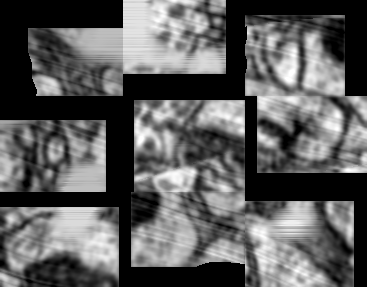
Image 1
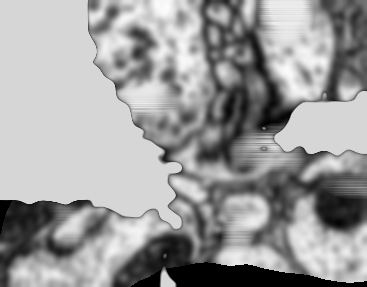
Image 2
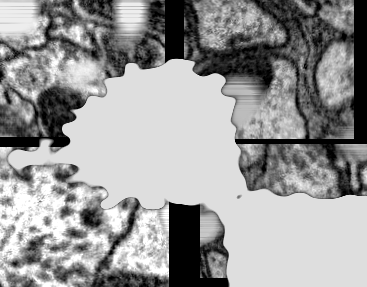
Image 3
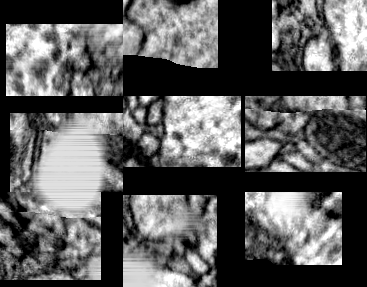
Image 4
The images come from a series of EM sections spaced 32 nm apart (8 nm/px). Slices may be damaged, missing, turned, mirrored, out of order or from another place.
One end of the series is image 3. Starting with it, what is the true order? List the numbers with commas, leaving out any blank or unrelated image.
3, 1, 4, 2

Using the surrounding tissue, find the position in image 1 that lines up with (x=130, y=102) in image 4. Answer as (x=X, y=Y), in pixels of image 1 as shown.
(x=37, y=164)

